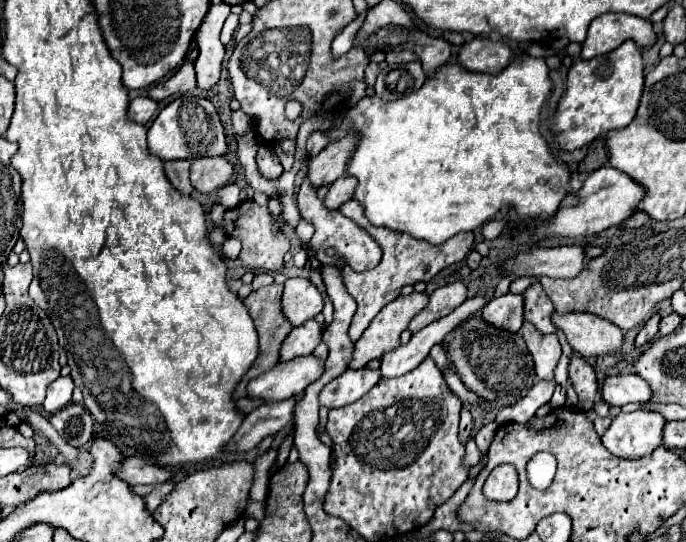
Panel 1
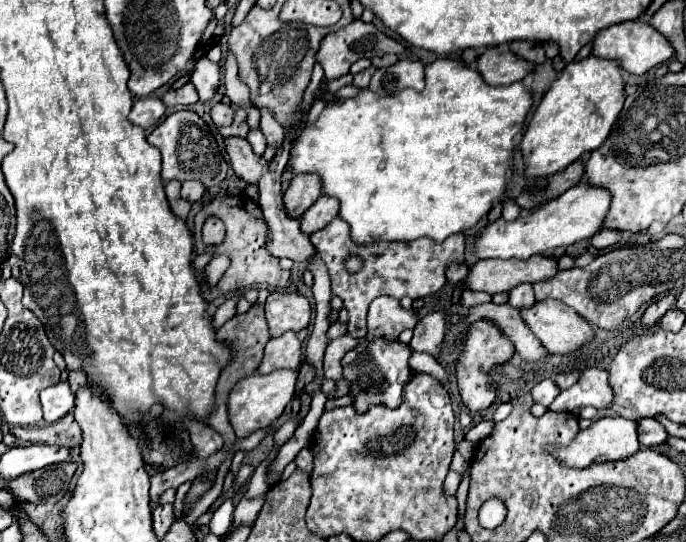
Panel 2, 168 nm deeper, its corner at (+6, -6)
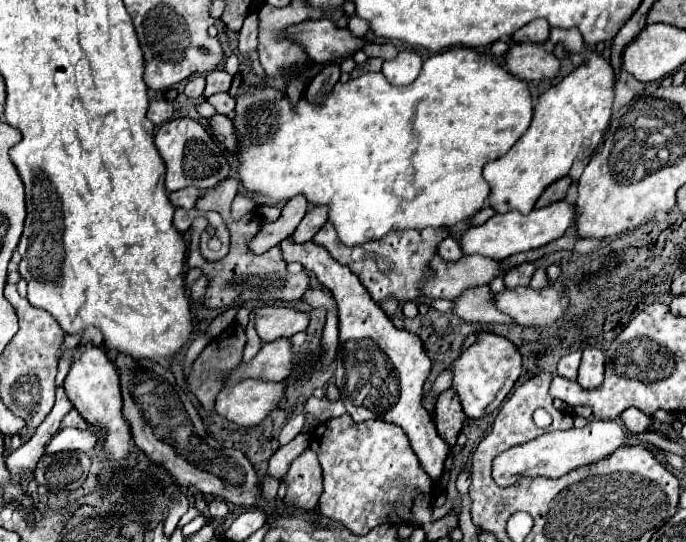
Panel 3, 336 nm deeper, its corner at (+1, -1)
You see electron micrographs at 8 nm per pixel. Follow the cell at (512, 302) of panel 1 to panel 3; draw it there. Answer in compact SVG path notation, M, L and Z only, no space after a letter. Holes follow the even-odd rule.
M477 333L475 343L453 363L453 375L453 387L459 393L465 415L483 417L485 409L495 401L497 393L503 387L511 387L521 375L521 353L505 337L495 333Z

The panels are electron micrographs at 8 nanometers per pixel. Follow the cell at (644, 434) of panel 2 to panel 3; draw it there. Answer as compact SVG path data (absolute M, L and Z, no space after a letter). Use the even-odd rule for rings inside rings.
M635 407L625 409L619 419L623 419L623 425L629 433L647 433L655 423L651 415L643 413L641 409L635 409Z

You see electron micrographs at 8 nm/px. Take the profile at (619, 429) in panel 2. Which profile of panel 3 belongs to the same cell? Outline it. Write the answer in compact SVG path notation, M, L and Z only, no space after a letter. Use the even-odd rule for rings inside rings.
M593 419L589 421L585 427L577 429L569 429L569 431L551 431L551 433L543 433L541 437L525 443L525 445L517 445L511 447L509 451L501 453L499 457L495 457L493 461L493 479L497 485L507 487L511 483L515 483L519 477L529 475L529 477L561 477L577 467L583 465L591 465L595 461L607 459L609 453L615 453L619 447L625 445L627 441L627 431L623 429L619 419L613 421L603 421L603 419Z

